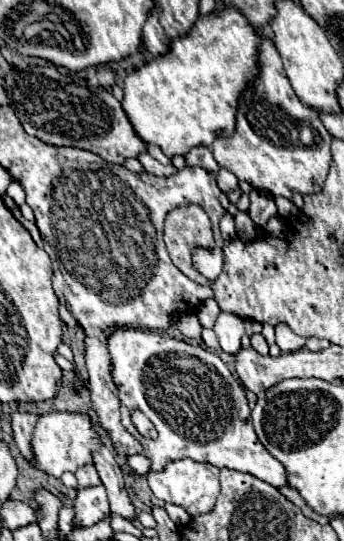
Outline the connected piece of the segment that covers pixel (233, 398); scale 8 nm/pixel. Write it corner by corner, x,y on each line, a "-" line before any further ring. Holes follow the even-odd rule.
118,327
108,337
108,353
112,357
112,379
118,389
120,413
124,429
142,445
142,455
150,459
152,471
164,471
170,461
192,459
196,463
212,463
218,469
234,469
242,473
250,473
274,487
286,485
286,473
282,465
264,449
254,433
254,425
250,421
250,407
240,381
230,373
230,369
222,363
222,359
200,345
190,345
186,341
178,341
172,337
158,335
156,331
146,329
130,329
-
140,409
158,431
156,441
144,439
130,421
130,411

